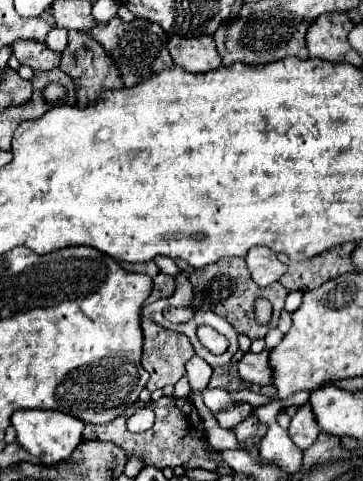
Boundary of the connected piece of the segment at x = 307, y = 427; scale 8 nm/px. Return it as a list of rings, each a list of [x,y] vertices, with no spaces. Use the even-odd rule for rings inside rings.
[[[308,403],[302,405],[298,409],[298,413],[292,417],[288,433],[290,433],[290,439],[294,441],[294,445],[300,447],[302,451],[316,441],[320,429],[318,429],[318,425],[314,421],[314,413],[312,413],[312,409],[310,409]]]

